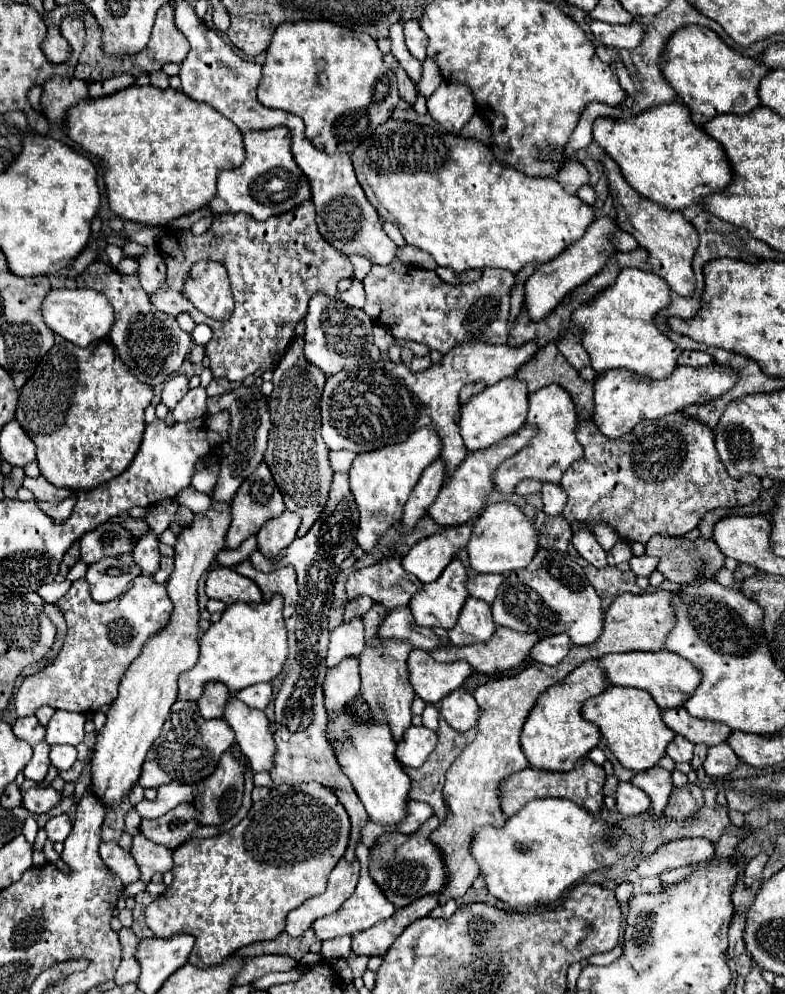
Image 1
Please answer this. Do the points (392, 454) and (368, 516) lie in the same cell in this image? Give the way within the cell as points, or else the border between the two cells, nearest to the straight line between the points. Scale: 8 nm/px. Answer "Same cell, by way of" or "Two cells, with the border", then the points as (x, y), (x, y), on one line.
Same cell, by way of (389, 463), (376, 479), (364, 512)

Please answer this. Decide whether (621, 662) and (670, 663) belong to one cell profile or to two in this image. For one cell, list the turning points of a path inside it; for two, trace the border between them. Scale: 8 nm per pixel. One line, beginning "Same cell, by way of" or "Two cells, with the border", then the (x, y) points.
Same cell, by way of (646, 663)

